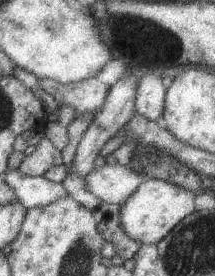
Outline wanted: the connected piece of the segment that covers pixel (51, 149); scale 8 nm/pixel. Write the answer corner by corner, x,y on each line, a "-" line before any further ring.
42,134
36,151
26,156
19,166
19,170
26,176
44,176
50,167
59,166
64,163
63,153
56,149
50,139

